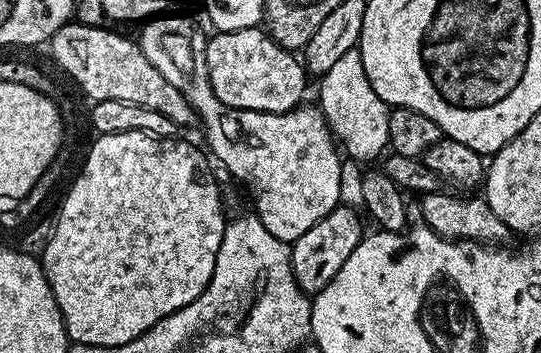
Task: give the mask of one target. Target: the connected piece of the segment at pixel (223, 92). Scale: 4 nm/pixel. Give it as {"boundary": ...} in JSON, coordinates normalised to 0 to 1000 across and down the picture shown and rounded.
{"boundary":[[[482,74],[390,96],[381,116],[381,181],[399,275],[423,303],[525,320],[560,289],[569,227],[560,170],[508,122]]]}

